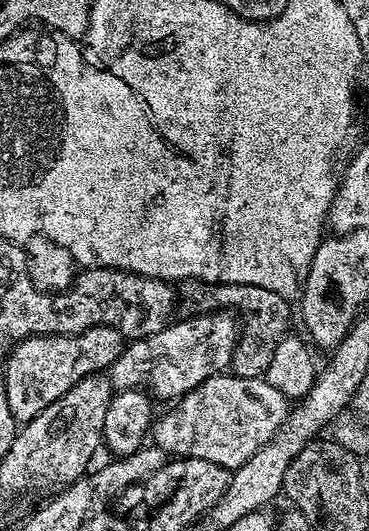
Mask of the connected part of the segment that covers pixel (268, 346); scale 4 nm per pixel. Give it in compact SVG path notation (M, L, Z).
M194 279L184 280L182 285L182 304L184 301L191 308L192 314L204 315L230 311L237 315L241 322L241 344L231 360L230 372L236 377L263 377L272 363L273 352L277 349L277 345L290 334L292 302L275 291L266 290L265 287L237 283L220 285L214 281Z

